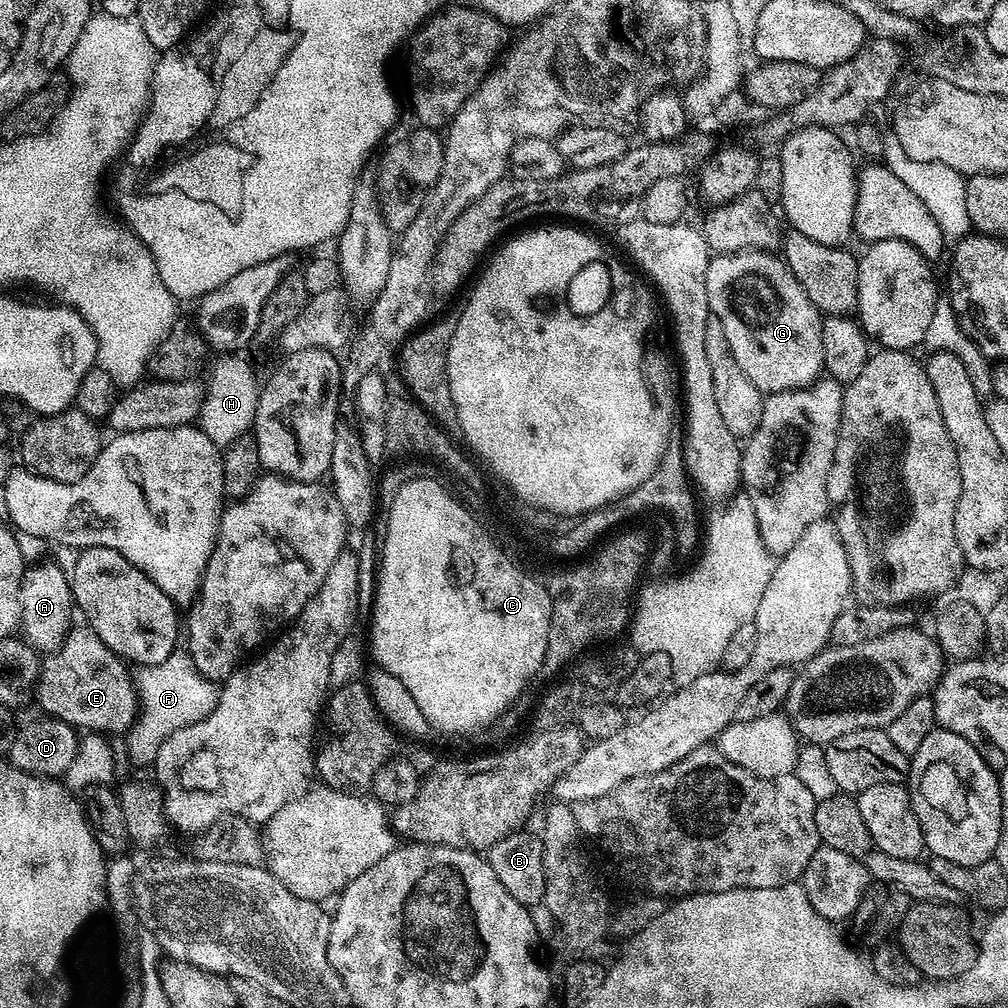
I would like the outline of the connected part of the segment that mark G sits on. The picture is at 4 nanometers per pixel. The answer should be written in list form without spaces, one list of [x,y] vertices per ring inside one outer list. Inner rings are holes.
[[[769,251],[736,253],[733,256],[716,254],[708,261],[706,294],[708,311],[722,322],[726,342],[734,354],[734,362],[742,366],[742,374],[765,394],[788,392],[792,388],[806,388],[821,379],[824,372],[822,358],[822,314],[810,302],[806,290],[794,278],[779,255]]]

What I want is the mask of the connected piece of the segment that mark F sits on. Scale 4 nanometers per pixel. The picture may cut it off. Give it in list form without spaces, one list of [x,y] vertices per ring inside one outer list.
[[[177,650],[170,654],[170,658],[166,658],[166,662],[161,664],[145,664],[137,667],[134,672],[134,696],[138,701],[138,711],[135,713],[134,719],[127,729],[128,735],[128,756],[137,764],[138,767],[144,768],[155,765],[156,755],[160,747],[168,736],[174,735],[178,731],[182,731],[192,724],[205,720],[212,713],[218,703],[218,688],[213,681],[207,679],[198,670],[198,666],[194,664],[191,656],[187,651]]]

